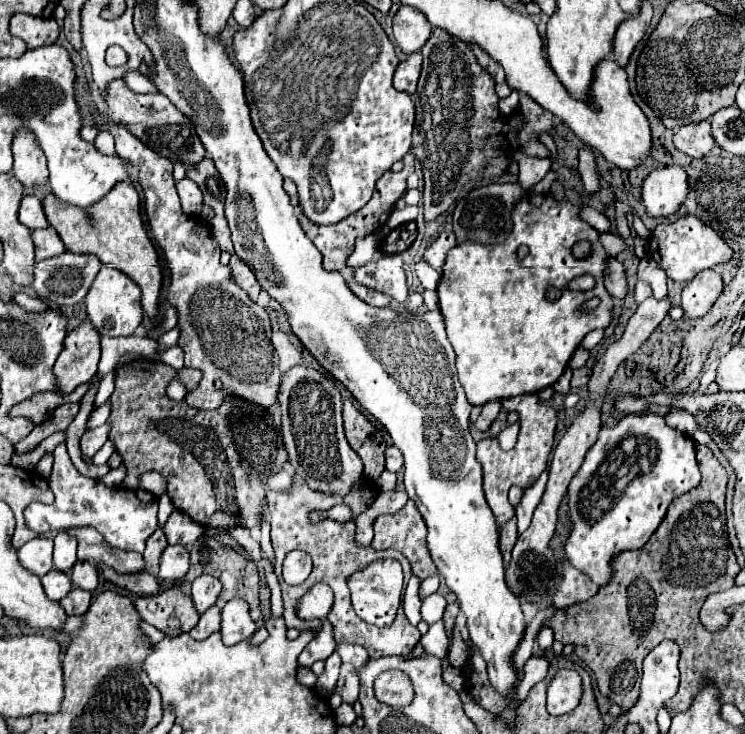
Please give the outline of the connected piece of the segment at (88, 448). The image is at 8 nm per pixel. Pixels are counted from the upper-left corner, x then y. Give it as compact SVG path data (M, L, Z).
M100 426L100 428L94 428L94 430L86 430L80 438L80 448L82 448L82 456L86 458L92 458L102 446L104 442L108 440L108 426Z

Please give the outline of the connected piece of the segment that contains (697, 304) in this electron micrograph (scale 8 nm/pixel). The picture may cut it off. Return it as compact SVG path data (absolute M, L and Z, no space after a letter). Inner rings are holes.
M702 270L682 290L682 310L690 318L704 316L722 294L722 278L714 270Z

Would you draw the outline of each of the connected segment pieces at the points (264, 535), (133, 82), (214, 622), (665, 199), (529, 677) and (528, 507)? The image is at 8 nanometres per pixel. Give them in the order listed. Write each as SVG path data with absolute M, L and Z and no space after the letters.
M264 519L261 522L260 527L261 527L261 537L259 541L260 547L263 553L265 553L265 555L267 556L271 565L273 565L275 561L275 557L274 557L273 547L270 541L271 526L270 526L269 521L267 519Z
M128 70L126 72L126 80L124 80L134 92L158 92L158 88L150 82L150 80L146 80L146 76L142 76L142 74L138 74L138 72L132 72L132 70Z
M210 606L204 614L200 614L200 622L188 634L194 640L204 640L218 630L220 630L220 610L218 610L218 606Z
M666 166L646 176L642 184L642 202L654 218L672 216L688 198L688 174L680 166Z
M542 656L542 658L528 658L526 664L524 664L524 676L522 676L522 682L518 684L518 700L522 702L528 694L528 690L538 684L544 676L548 674L548 656Z
M549 467L542 472L542 476L528 488L524 488L524 494L516 506L516 518L518 518L518 532L522 534L528 526L530 526L530 518L532 518L532 512L534 508L538 506L540 502L540 496L544 492L544 486L546 486L549 476Z

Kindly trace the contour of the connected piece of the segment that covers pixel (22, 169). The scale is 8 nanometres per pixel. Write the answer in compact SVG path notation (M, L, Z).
M18 130L12 144L12 152L14 152L12 174L22 182L24 188L32 188L48 180L46 156L28 130Z

